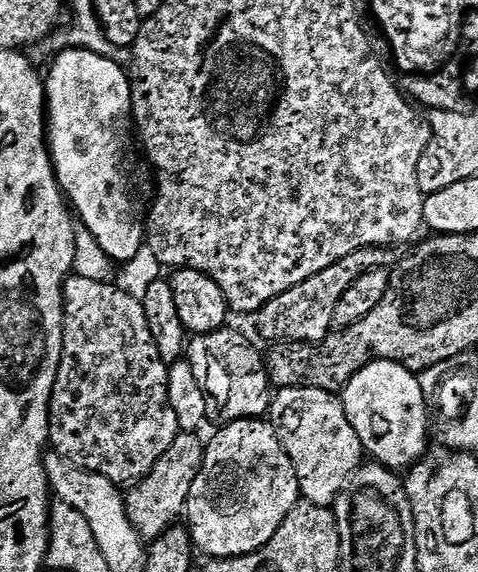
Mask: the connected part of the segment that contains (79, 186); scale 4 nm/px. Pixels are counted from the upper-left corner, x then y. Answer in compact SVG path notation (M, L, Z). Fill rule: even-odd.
M65 49L56 54L52 61L49 74L46 72L43 77L43 101L47 106L47 150L53 162L57 184L72 212L81 216L81 221L89 232L86 234L97 241L112 262L129 262L140 254L143 241L140 236L133 237L133 201L129 198L129 177L125 174L125 157L121 154L121 136L125 129L117 125L121 117L128 118L131 113L126 70L122 66L120 69L114 58L85 49Z

